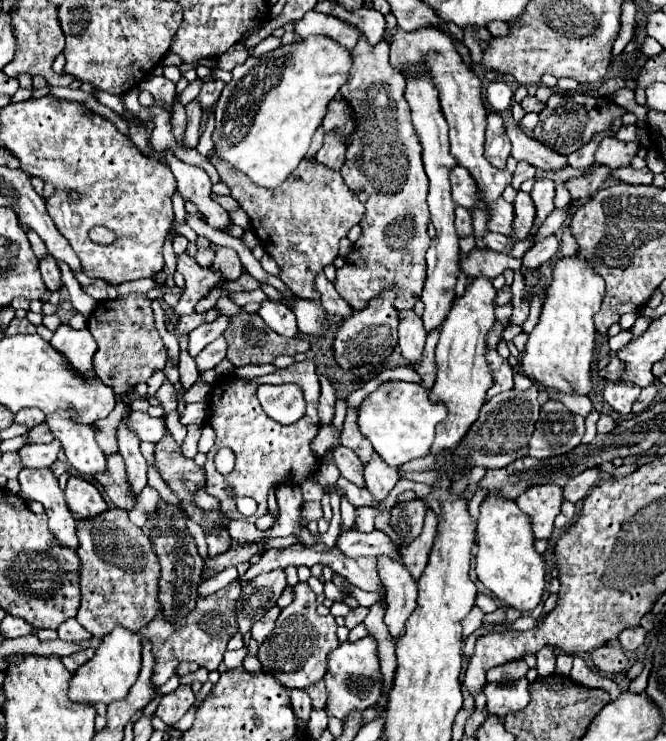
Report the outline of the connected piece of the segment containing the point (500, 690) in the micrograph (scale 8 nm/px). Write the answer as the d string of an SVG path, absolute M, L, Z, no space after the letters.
M519 679L519 683L509 683L507 687L495 687L495 683L487 683L487 713L495 717L505 717L511 711L521 711L529 705L529 683L527 679Z

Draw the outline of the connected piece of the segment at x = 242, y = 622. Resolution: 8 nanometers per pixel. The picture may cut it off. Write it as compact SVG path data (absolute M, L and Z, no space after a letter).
M283 569L261 573L255 579L247 581L237 601L239 631L247 633L251 625L257 619L261 619L263 613L267 613L277 603L285 587L287 587L287 579L285 579Z

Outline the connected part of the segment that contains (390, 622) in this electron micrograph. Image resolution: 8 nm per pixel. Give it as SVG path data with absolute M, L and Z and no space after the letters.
M377 557L377 567L381 583L387 587L385 625L393 639L399 639L409 615L417 607L415 581L411 579L411 575L407 575L407 569L399 561L393 561L389 557Z

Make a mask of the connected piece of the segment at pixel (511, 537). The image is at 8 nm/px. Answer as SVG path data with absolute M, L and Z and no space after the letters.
M487 493L477 519L475 571L479 581L505 605L519 611L535 609L545 591L545 561L533 547L531 519L527 519L515 501L497 493Z

